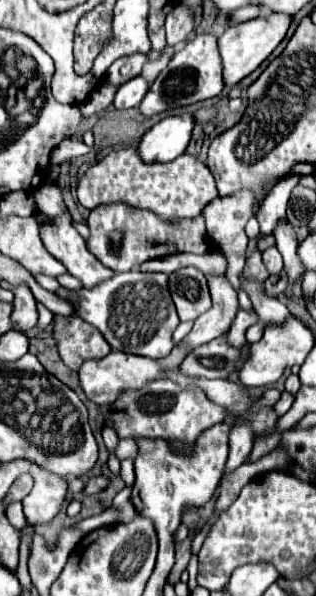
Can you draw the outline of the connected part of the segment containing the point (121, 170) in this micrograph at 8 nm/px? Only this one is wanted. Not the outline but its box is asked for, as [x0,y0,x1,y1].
[78,149,218,219]

